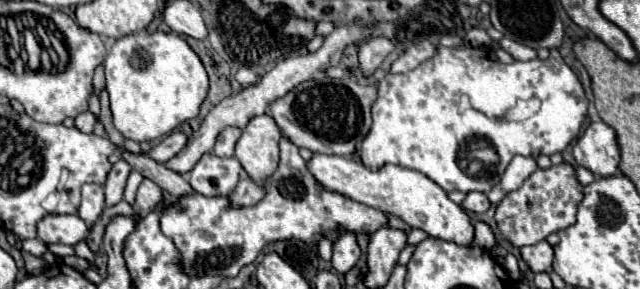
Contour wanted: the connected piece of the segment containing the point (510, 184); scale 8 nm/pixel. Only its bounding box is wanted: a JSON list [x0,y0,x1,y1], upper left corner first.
[487,156,537,204]

